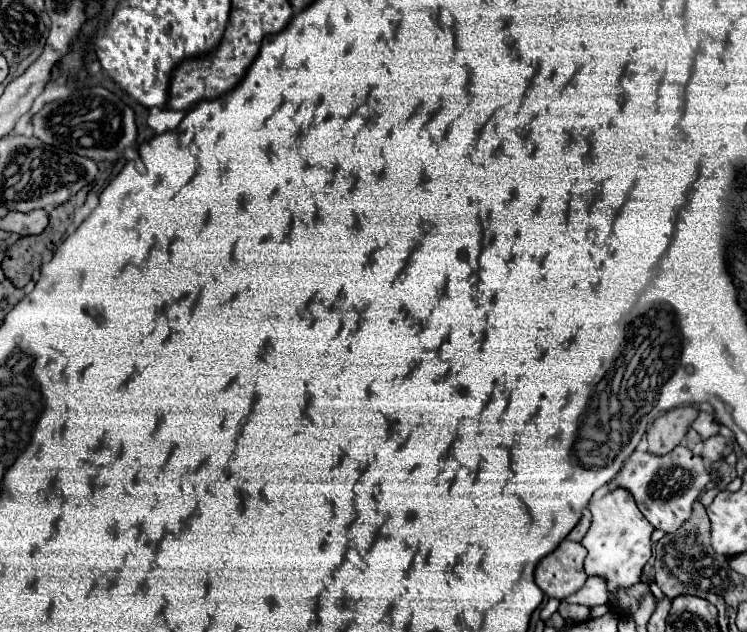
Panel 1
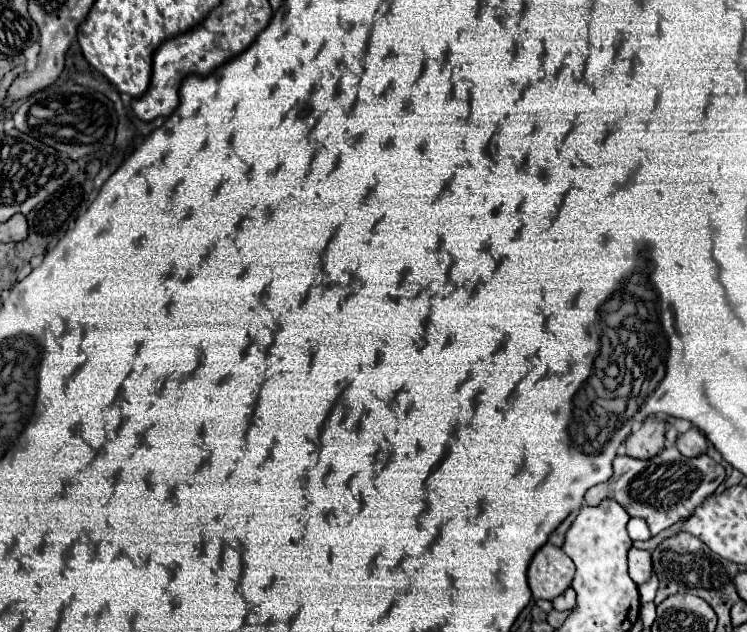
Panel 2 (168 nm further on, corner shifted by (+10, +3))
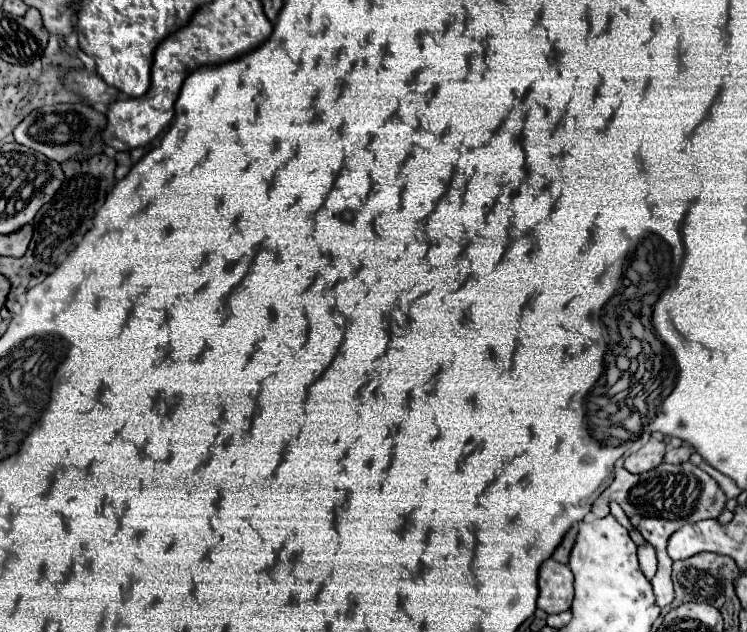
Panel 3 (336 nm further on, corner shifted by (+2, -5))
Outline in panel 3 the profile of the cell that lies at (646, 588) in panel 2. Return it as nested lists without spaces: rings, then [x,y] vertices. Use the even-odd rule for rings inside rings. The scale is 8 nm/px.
[[[692,462],[684,464],[660,464],[658,468],[642,474],[632,474],[626,468],[616,468],[614,482],[600,494],[600,498],[592,504],[592,512],[596,518],[608,516],[608,502],[618,502],[638,532],[654,546],[658,556],[658,572],[652,578],[652,588],[656,596],[656,604],[664,608],[674,600],[674,588],[670,580],[672,572],[672,558],[666,554],[668,538],[682,526],[694,524],[706,518],[718,518],[720,510],[726,504],[726,494],[718,486],[718,482],[694,466]]]

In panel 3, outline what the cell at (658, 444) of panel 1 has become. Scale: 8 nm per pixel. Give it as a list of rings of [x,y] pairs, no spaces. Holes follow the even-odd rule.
[[[650,438],[638,452],[634,452],[634,454],[630,454],[626,458],[624,466],[632,474],[642,474],[642,472],[652,470],[658,464],[662,464],[664,462],[664,454],[666,454],[666,444],[656,440],[656,438]]]

